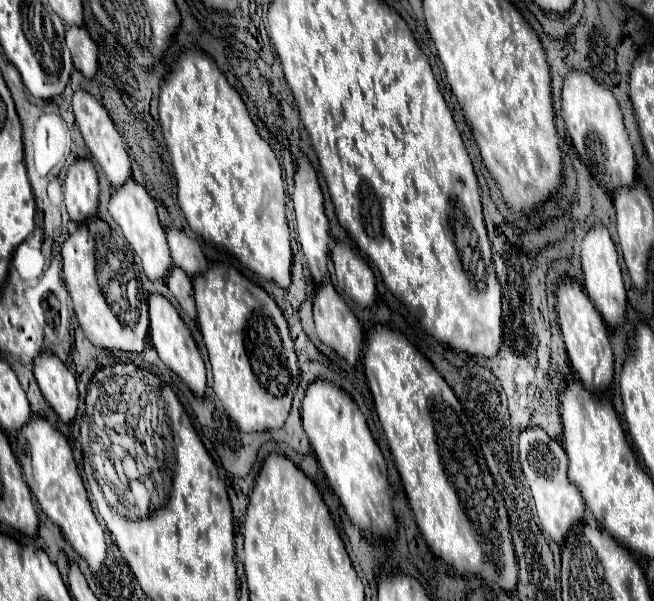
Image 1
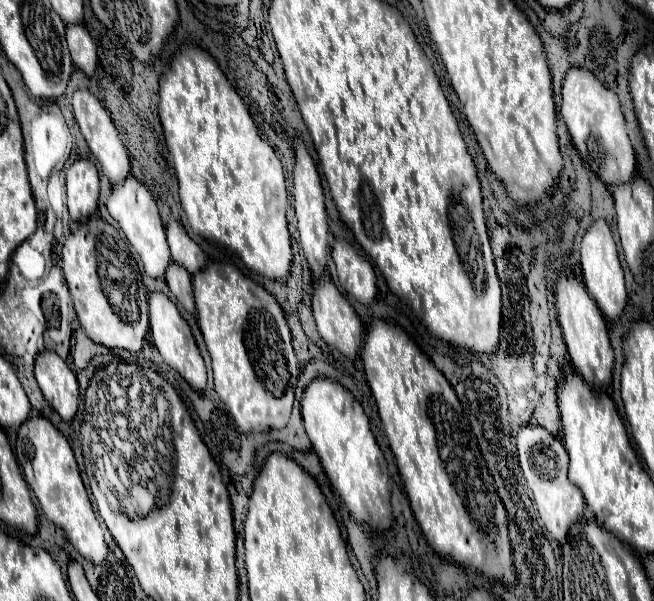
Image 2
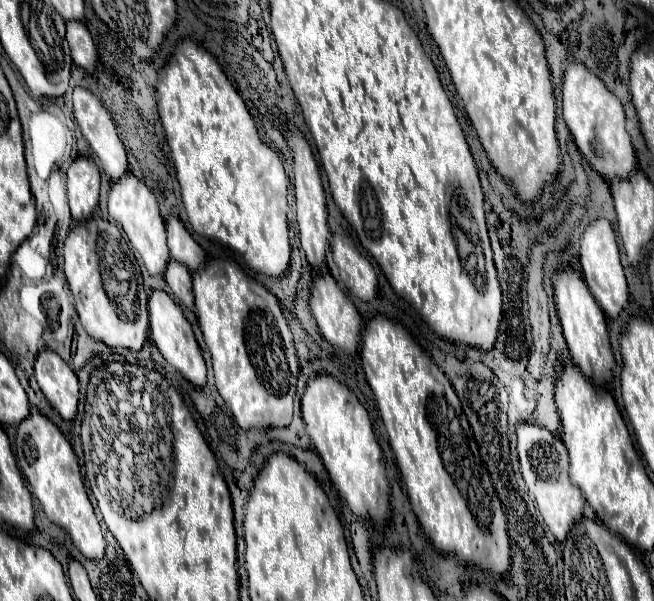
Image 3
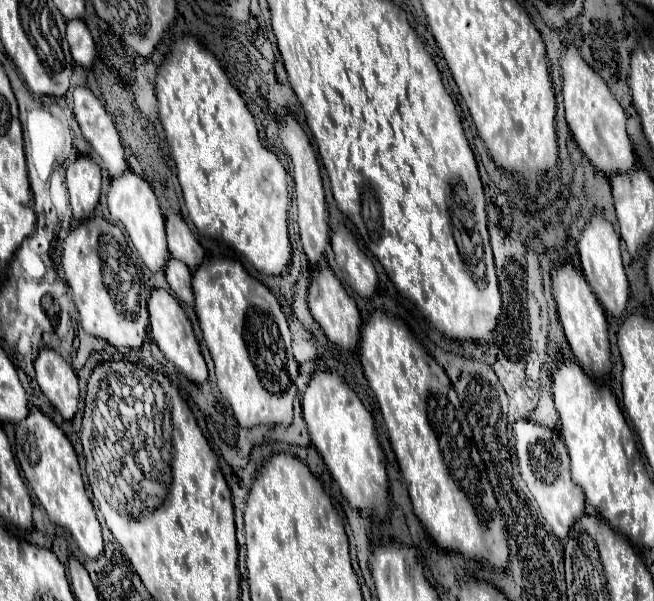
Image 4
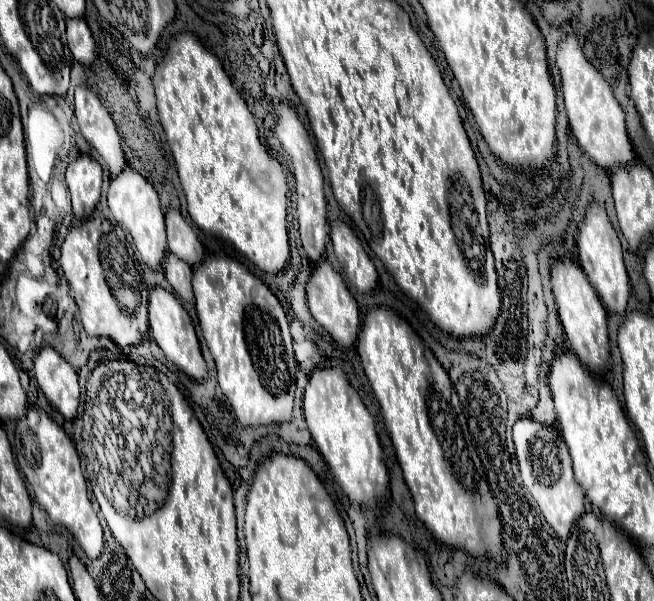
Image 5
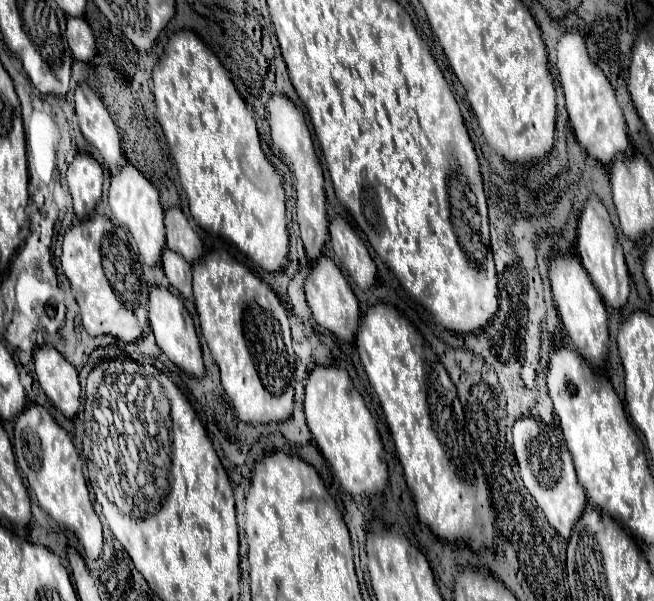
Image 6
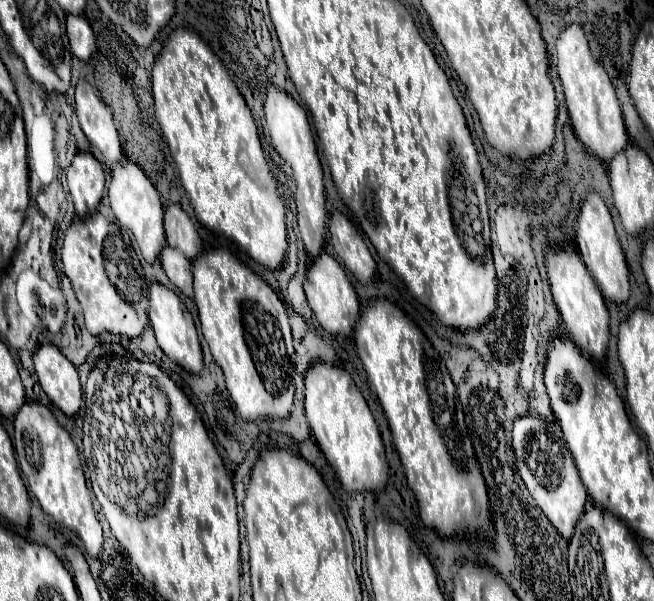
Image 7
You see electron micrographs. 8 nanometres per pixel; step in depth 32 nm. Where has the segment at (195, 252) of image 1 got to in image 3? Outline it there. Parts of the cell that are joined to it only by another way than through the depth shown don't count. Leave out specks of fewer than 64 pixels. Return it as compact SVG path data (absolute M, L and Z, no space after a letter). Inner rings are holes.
M170 216L166 220L166 232L168 232L168 248L170 248L172 258L184 264L190 272L196 272L204 264L206 254L190 236L182 220L176 216Z

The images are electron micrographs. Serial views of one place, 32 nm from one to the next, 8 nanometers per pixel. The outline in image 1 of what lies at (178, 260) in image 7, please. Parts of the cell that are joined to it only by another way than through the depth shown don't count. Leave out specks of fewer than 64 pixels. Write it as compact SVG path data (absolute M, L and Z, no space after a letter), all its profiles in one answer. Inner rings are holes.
M172 268L168 278L166 278L166 286L168 290L174 294L174 298L178 300L180 308L190 316L190 320L196 320L196 306L194 306L194 290L192 290L192 280L180 270L180 268Z

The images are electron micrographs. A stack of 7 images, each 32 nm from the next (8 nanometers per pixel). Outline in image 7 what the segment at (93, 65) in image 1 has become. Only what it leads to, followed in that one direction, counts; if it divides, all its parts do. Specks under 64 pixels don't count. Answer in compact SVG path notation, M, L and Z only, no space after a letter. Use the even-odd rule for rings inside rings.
M72 14L68 16L66 36L70 40L72 54L78 60L88 60L92 56L92 52L96 48L96 40L94 40L94 32L84 16L72 16Z

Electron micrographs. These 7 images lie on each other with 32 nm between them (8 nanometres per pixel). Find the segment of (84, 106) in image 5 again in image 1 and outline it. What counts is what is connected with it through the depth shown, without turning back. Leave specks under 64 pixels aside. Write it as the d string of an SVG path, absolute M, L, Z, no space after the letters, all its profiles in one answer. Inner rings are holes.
M78 90L74 92L74 100L72 100L72 108L74 108L74 116L76 116L76 124L82 132L82 138L92 154L92 158L98 162L98 166L102 168L102 172L106 174L106 178L110 180L112 186L122 186L124 182L128 182L132 178L132 170L130 170L130 158L128 152L124 148L124 142L118 134L118 130L114 128L114 122L110 120L106 108L88 92Z

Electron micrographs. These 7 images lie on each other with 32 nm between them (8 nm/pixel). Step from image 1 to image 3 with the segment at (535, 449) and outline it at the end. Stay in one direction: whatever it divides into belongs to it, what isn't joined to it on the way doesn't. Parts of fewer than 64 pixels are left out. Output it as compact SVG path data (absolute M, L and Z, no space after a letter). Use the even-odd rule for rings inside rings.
M520 424L516 428L518 434L518 458L520 458L520 472L522 478L530 490L530 494L536 500L536 506L548 526L548 530L554 534L558 542L566 540L570 526L582 518L584 510L584 496L578 486L574 486L568 478L568 452L562 444L558 434L552 434L546 428L534 426L534 424Z

